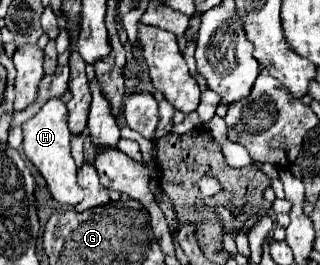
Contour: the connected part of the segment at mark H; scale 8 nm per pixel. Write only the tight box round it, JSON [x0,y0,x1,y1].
[23,97,83,206]

